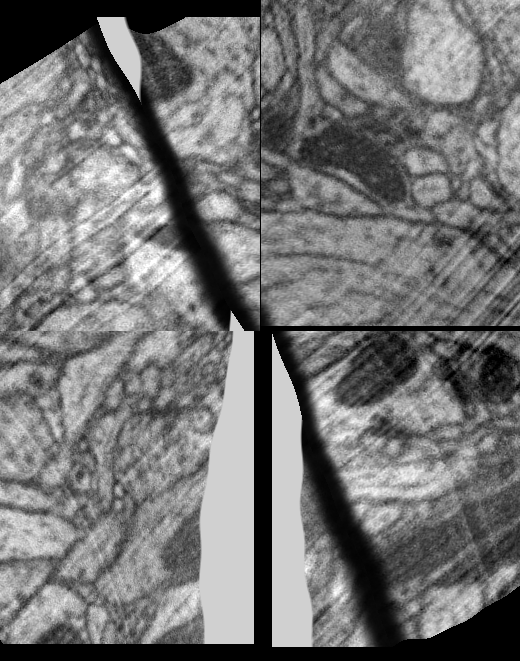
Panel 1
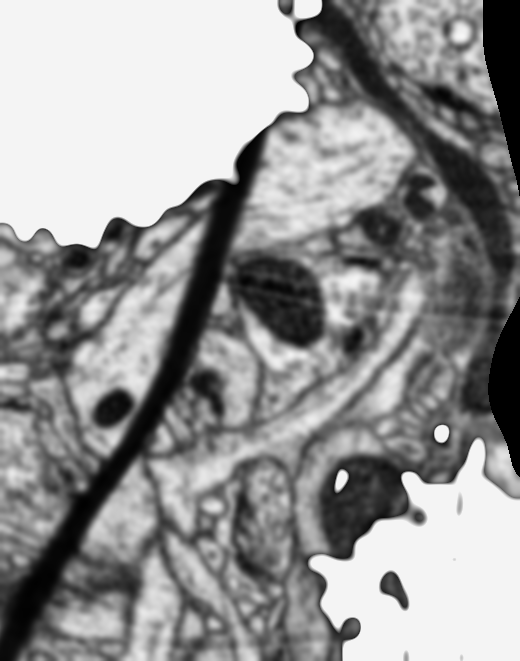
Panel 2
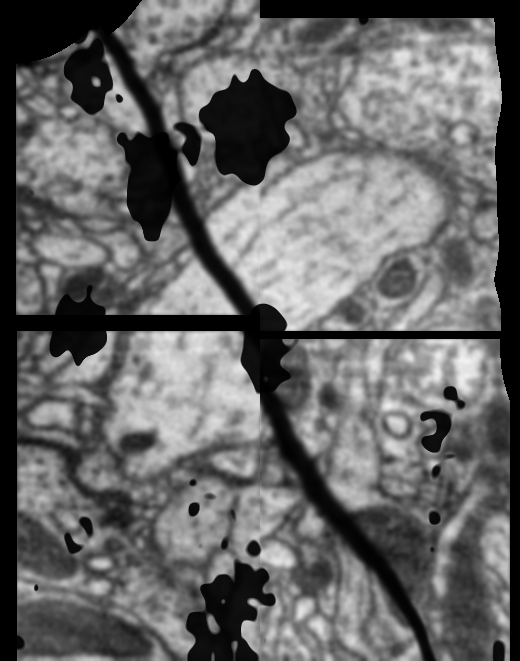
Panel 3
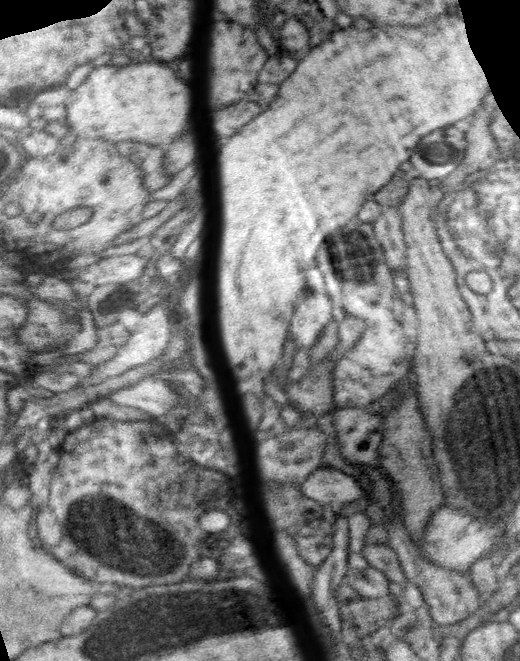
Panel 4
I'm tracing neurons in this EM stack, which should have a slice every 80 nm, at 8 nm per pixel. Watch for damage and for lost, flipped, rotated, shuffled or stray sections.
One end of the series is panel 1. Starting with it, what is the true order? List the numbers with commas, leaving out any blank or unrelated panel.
1, 2, 3, 4

